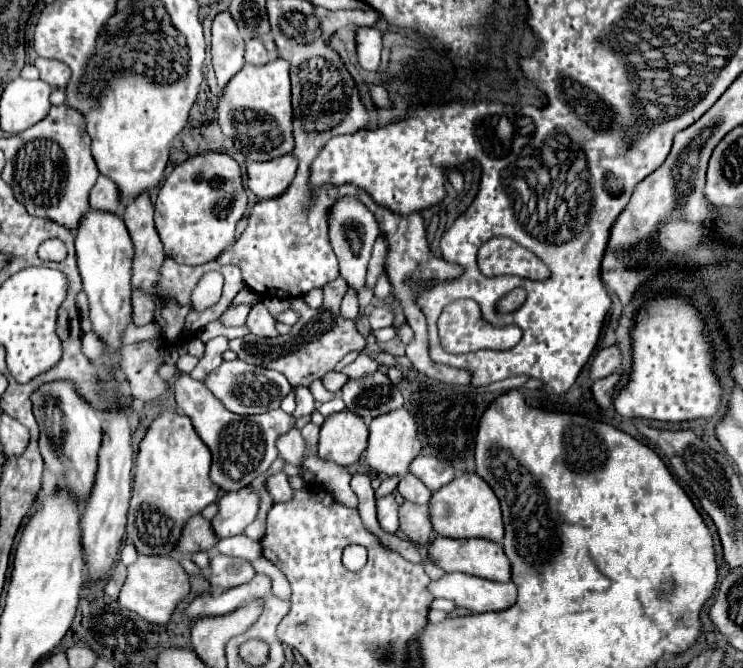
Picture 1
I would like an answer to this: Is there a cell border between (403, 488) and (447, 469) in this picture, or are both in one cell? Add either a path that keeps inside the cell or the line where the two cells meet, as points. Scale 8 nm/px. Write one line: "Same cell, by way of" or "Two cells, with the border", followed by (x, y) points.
Two cells, with the border (408, 473), (414, 474), (417, 478), (419, 478), (419, 480), (423, 484), (425, 484), (425, 486), (427, 486), (427, 488), (432, 493)

